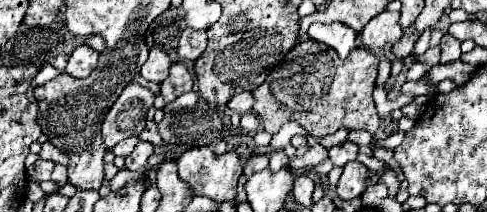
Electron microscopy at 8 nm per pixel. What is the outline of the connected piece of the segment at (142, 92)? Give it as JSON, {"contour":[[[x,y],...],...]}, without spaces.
{"contour":[[[130,83],[122,91],[102,123],[102,141],[106,151],[112,151],[112,147],[122,139],[140,135],[146,125],[146,111],[152,103],[154,93],[138,83]]]}

